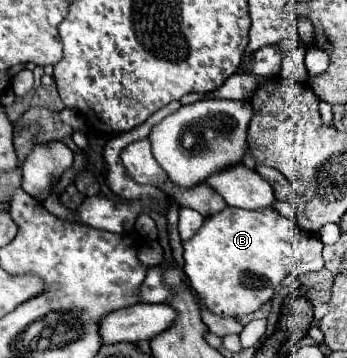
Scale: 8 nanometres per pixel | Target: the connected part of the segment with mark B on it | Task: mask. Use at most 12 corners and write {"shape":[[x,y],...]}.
{"shape":[[226,207],[184,241],[218,317],[320,271],[322,241],[272,207]]}

